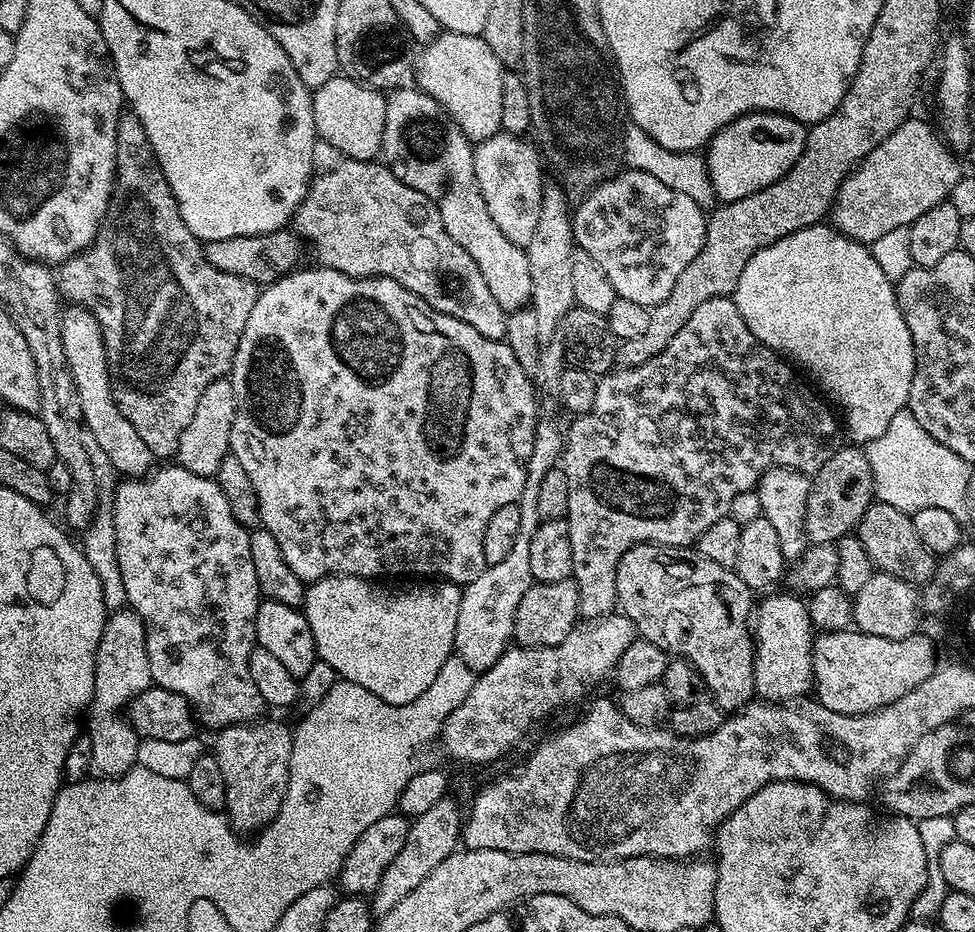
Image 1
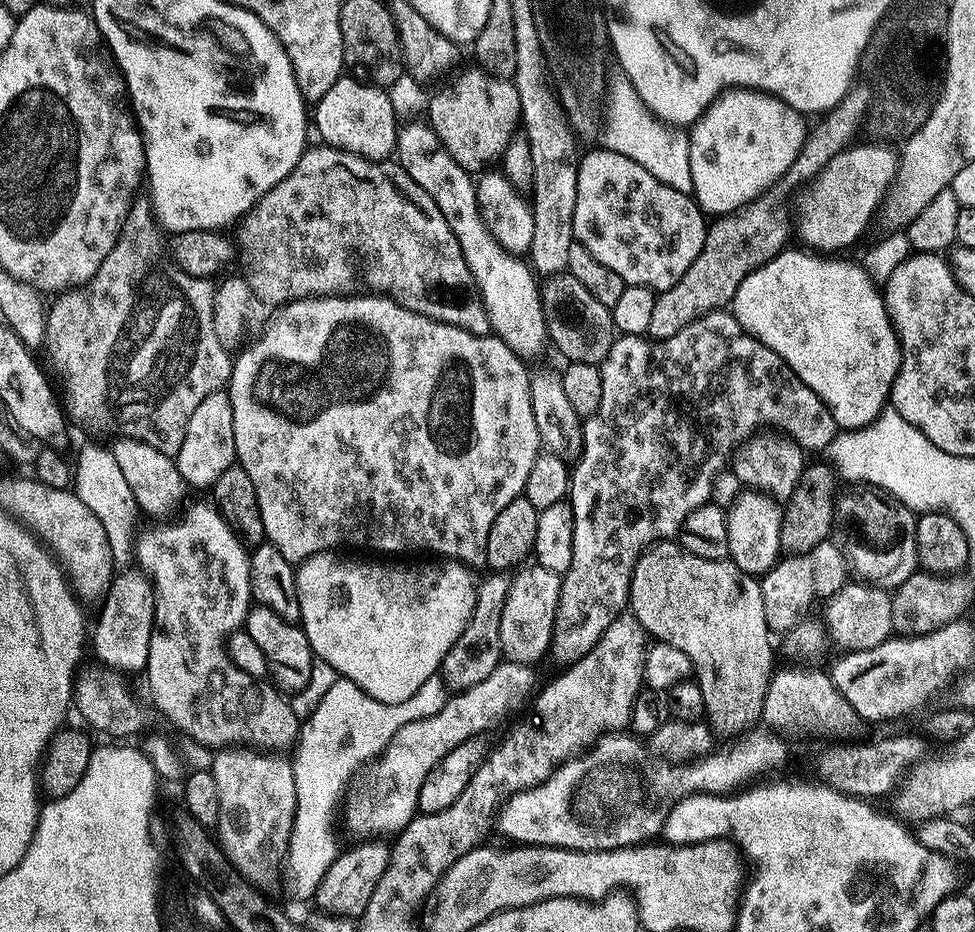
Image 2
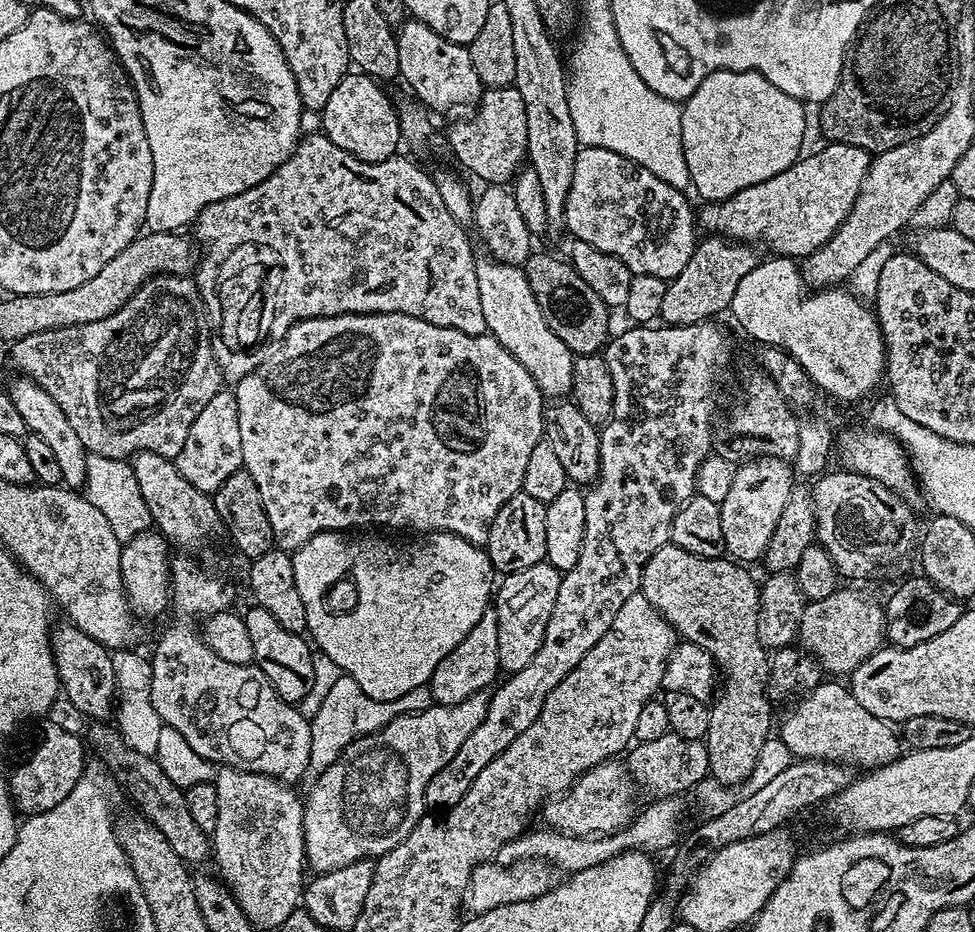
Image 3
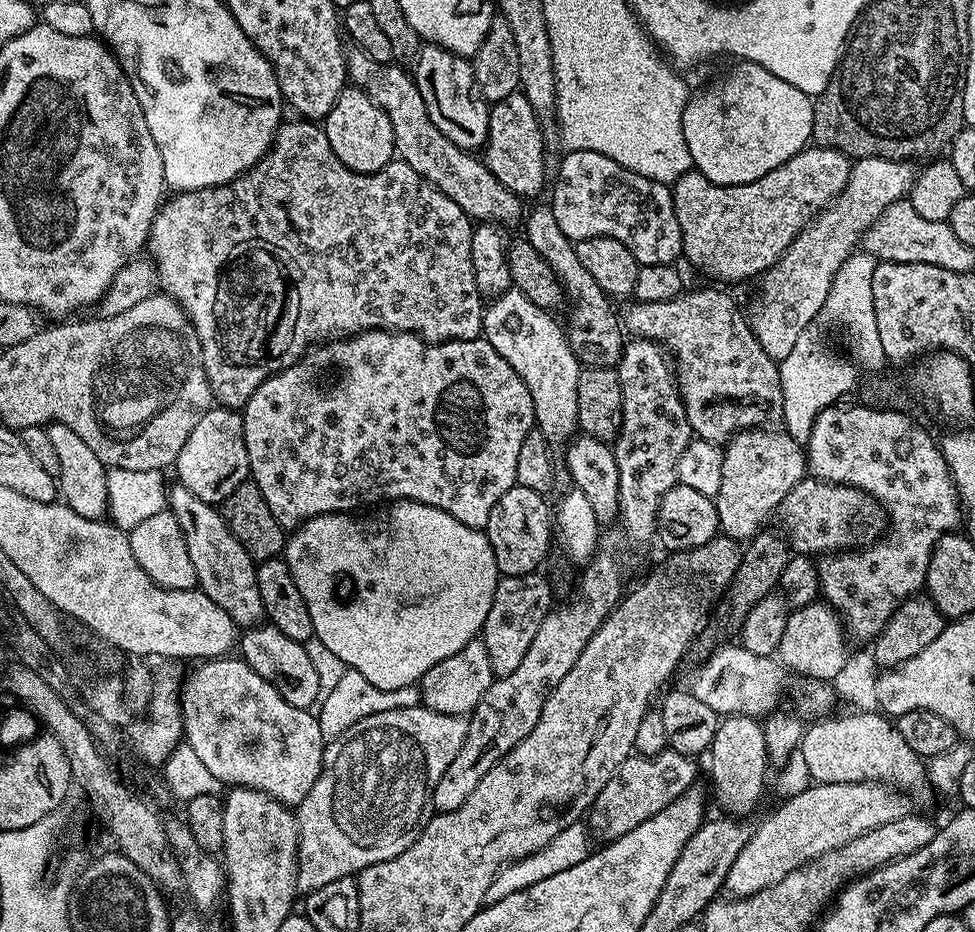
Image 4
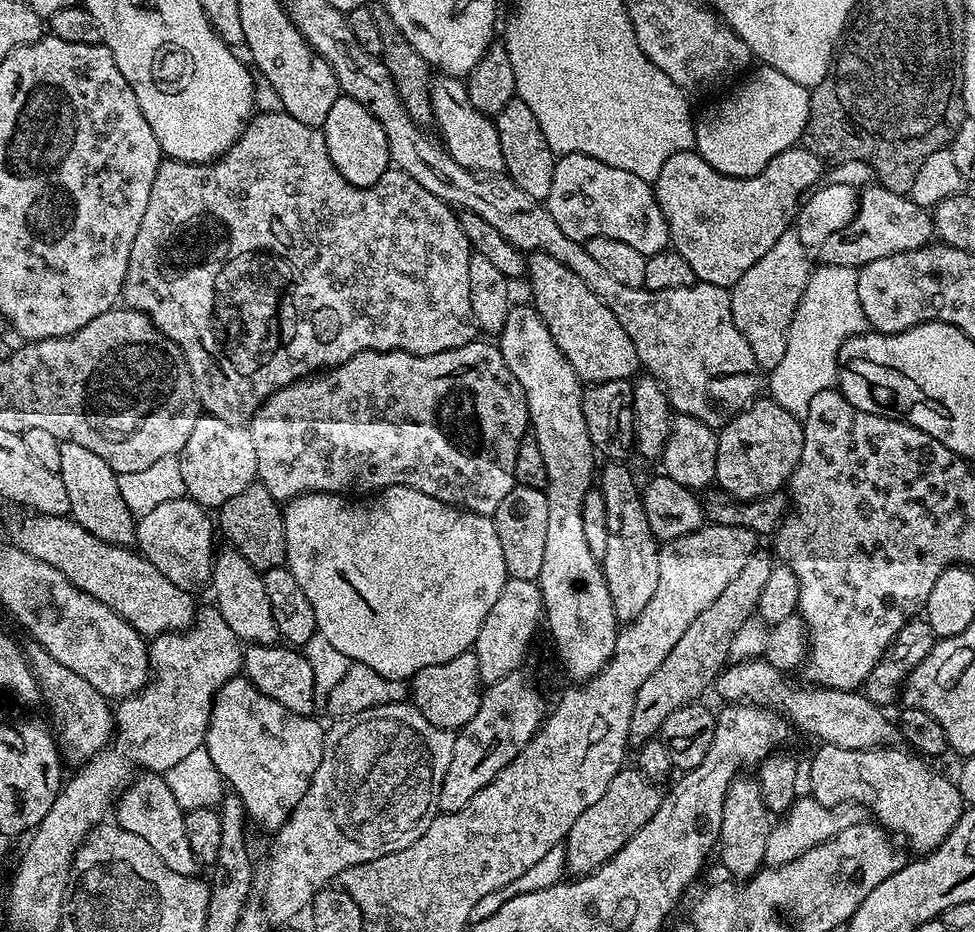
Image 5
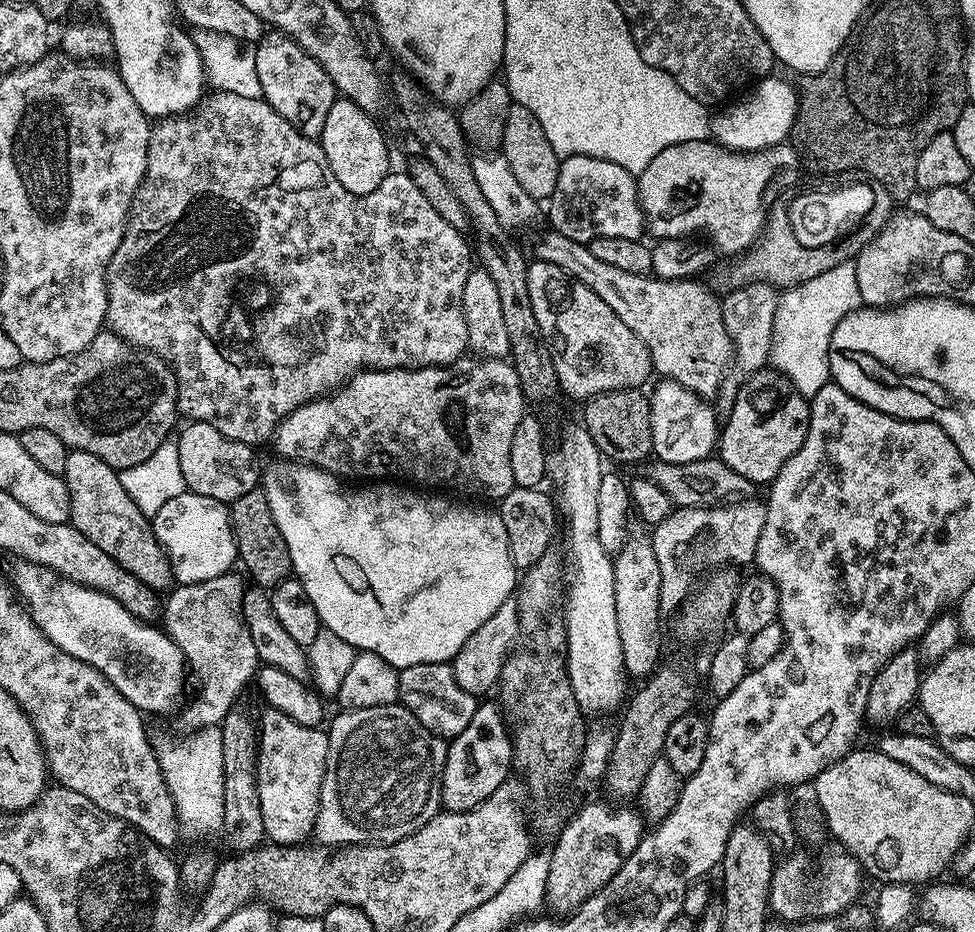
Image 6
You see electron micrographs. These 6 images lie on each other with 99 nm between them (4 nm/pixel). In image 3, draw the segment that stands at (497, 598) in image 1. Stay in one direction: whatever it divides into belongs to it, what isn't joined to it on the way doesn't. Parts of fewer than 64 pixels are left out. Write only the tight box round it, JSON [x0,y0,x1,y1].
[430,610,500,708]

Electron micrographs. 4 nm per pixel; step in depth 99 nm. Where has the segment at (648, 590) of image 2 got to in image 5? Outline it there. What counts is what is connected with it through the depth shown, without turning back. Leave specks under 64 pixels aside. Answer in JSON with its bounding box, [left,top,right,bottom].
[718,774,774,878]

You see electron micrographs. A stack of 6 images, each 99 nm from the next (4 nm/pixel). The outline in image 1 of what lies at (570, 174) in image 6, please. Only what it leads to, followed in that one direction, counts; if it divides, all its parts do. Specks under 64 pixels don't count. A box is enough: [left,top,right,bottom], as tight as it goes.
[572,170,708,310]

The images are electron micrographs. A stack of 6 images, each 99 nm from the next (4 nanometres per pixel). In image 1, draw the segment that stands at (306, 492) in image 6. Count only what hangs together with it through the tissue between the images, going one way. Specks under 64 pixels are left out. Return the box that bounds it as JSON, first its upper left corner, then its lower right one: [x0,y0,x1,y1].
[302,576,461,704]

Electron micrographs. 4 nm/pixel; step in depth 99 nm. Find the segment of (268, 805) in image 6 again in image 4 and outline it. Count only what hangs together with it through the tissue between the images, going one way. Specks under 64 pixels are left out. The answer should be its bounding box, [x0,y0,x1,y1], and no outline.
[180,658,326,806]

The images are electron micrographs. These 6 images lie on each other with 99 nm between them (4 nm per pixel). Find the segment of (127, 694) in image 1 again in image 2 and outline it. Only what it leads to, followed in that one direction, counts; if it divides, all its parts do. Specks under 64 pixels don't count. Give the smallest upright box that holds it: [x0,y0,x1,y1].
[90,570,154,674]

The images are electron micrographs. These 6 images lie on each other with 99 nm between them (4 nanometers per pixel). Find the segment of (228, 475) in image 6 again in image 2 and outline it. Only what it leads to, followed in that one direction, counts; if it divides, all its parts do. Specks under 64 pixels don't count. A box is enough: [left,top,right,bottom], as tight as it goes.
[174,391,237,489]

